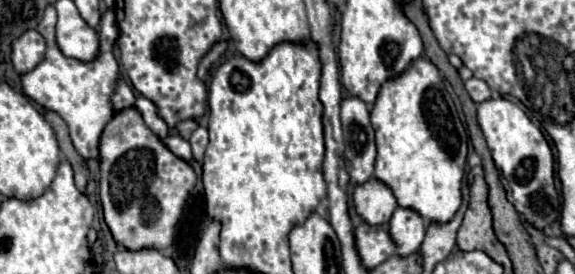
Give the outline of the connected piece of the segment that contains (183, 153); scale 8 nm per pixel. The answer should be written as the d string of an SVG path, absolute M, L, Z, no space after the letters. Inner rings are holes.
M174 135L174 137L166 137L162 139L162 143L180 159L184 161L190 161L192 159L192 149L190 149L190 143L184 141L180 135Z

